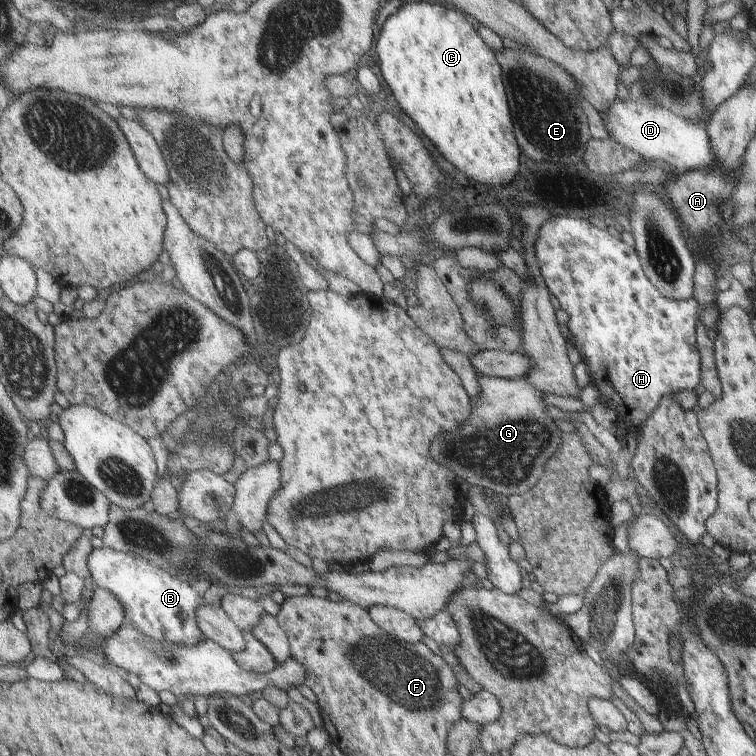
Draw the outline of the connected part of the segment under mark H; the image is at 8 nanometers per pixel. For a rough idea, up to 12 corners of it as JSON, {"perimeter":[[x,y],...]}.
{"perimeter":[[551,217],[534,253],[588,380],[643,425],[700,390],[699,308],[634,248]]}

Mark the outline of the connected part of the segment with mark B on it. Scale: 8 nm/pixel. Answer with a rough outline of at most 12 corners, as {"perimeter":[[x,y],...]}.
{"perimeter":[[89,553],[127,624],[196,645],[202,592],[134,553]]}

